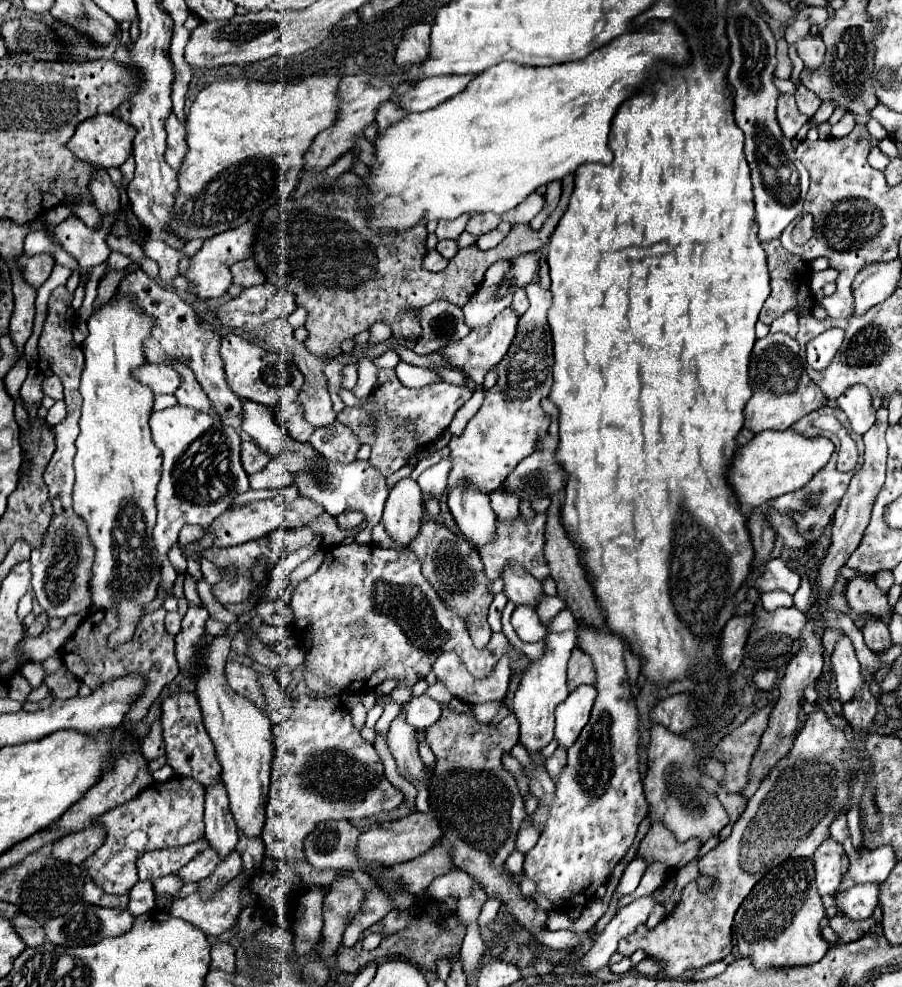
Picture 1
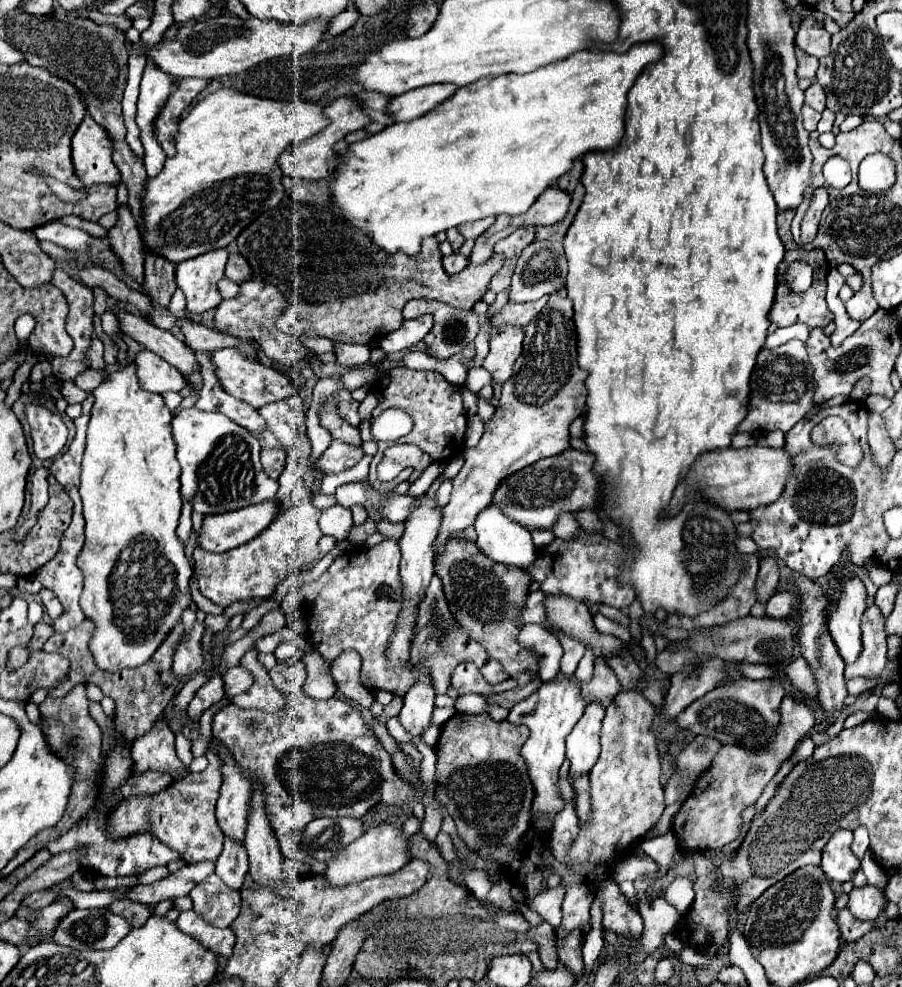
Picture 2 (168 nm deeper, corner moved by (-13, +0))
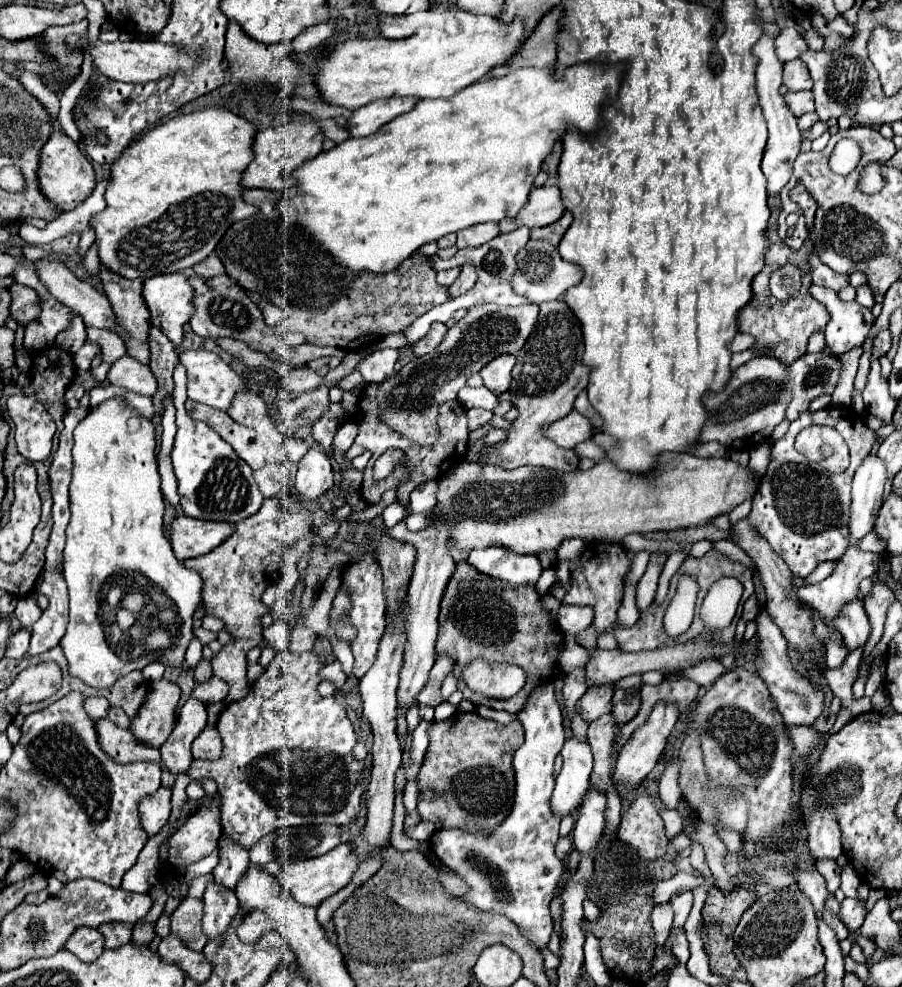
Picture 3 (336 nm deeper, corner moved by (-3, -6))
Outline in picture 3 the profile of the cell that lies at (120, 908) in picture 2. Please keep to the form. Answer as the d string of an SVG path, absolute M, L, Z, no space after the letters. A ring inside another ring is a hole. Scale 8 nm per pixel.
M105 923L99 933L105 937L105 949L119 949L131 941L131 923Z

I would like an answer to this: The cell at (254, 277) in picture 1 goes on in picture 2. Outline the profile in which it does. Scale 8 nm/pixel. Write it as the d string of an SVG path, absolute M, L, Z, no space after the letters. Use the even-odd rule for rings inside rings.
M233 253L229 257L227 267L225 267L225 277L229 277L235 283L243 283L243 281L249 281L253 277L253 269L251 269L249 261L245 261L243 255Z

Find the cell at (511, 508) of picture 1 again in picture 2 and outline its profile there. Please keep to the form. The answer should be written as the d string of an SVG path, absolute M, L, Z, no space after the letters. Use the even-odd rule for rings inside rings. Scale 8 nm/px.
M529 529L529 533L531 533L531 537L533 537L535 547L539 547L539 545L549 545L549 541L555 539L555 535L553 535L551 531L543 531L543 529Z

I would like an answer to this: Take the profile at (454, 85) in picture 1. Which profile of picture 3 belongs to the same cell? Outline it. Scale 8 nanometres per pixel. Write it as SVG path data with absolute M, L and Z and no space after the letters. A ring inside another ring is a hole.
M391 97L391 99L371 101L351 113L351 117L347 119L347 131L351 137L373 135L397 115L411 111L415 103L417 99L411 97Z

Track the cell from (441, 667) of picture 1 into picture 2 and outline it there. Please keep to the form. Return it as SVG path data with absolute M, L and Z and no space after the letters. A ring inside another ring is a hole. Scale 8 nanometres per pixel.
M461 663L461 665L455 667L455 671L451 675L451 687L459 695L467 695L467 693L477 693L477 695L501 693L501 687L487 683L481 677L477 665L473 665L473 663Z

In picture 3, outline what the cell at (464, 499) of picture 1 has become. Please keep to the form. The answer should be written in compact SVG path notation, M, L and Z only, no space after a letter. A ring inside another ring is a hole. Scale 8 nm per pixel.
M487 547L483 551L471 551L467 563L483 575L503 579L511 585L535 585L543 573L543 567L535 555L515 555L503 551L503 547Z

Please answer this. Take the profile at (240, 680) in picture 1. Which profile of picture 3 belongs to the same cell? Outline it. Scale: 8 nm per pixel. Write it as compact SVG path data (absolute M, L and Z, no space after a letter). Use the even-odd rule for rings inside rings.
M209 679L201 685L195 685L193 693L191 693L193 699L205 703L205 705L211 705L211 703L221 703L225 701L227 697L227 685L221 681L221 679Z

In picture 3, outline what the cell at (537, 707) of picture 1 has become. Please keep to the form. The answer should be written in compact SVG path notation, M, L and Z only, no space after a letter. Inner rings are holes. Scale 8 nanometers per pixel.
M547 683L543 687L537 687L531 693L531 699L527 699L527 707L523 707L523 711L519 711L517 717L525 727L525 743L515 751L515 757L513 757L515 797L513 797L509 815L501 825L495 827L493 833L487 833L487 835L483 831L471 833L467 829L439 829L431 835L431 849L447 869L451 869L469 885L469 891L465 893L465 897L461 897L467 905L479 911L505 915L509 921L513 921L519 927L519 931L529 939L529 943L537 951L541 951L547 947L553 933L549 903L563 875L563 861L555 857L555 843L559 839L559 819L551 815L551 805L549 805L551 793L555 787L553 763L565 743L565 727L563 727L561 709L555 701L554 685Z

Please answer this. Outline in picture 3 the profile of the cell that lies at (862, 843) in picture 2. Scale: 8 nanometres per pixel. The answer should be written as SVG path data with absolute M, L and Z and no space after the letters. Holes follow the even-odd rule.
M847 865L845 869L843 869L843 873L841 873L841 891L845 893L845 897L855 897L855 899L859 899L861 903L865 903L865 899L861 899L859 897L859 891L857 891L857 887L859 887L859 877L855 875L855 869L851 867L851 865Z

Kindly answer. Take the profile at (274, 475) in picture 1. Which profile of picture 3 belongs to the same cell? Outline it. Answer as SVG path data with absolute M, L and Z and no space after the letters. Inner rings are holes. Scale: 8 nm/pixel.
M335 403L335 405L331 405L331 409L327 411L327 415L313 425L313 437L315 437L315 441L317 441L321 447L325 447L325 449L331 447L333 435L335 435L335 431L337 431L339 425L341 425L341 413L343 413L343 407L341 407L339 403Z

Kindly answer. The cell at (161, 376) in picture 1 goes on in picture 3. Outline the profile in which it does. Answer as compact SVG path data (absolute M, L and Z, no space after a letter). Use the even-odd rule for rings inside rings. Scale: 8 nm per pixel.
M125 355L123 359L119 359L111 365L111 369L107 373L107 381L111 385L125 387L139 395L153 395L157 391L157 381L155 381L151 369L135 359L131 359L129 355Z

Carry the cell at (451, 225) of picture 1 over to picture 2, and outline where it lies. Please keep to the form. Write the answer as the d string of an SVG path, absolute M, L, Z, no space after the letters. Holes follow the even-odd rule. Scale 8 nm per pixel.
M485 217L485 219L481 219L481 221L473 221L473 223L465 223L465 225L459 225L457 229L459 229L459 233L465 237L465 239L477 239L485 229L489 229L491 225L493 225L493 221L495 221L495 217Z

